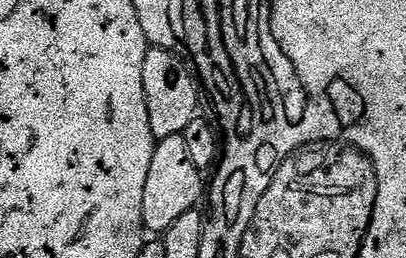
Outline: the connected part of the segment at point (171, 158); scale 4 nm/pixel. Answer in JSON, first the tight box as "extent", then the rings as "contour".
{"extent":[142,134,206,236],"contour":[[[175,134],[169,138],[161,138],[154,148],[154,160],[150,160],[150,172],[146,176],[146,188],[142,192],[142,220],[145,231],[163,236],[174,224],[174,220],[180,219],[186,212],[197,209],[201,204],[200,197],[206,194],[206,178],[198,168],[194,168],[194,160],[190,160],[190,151],[186,148],[186,140],[183,134]]]}

